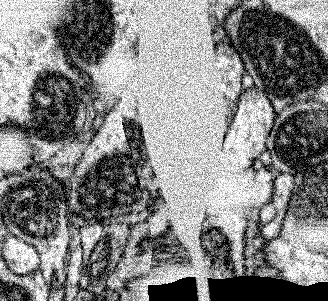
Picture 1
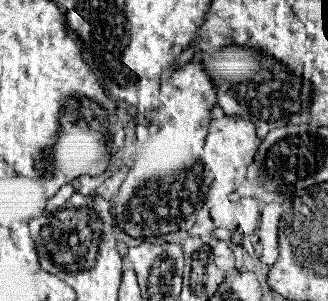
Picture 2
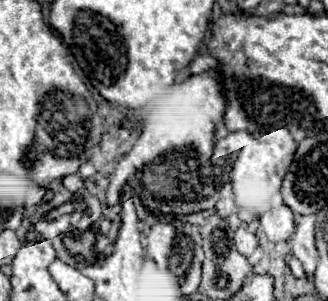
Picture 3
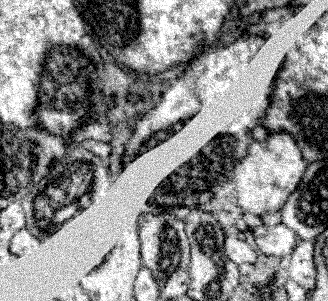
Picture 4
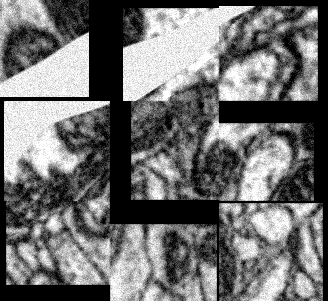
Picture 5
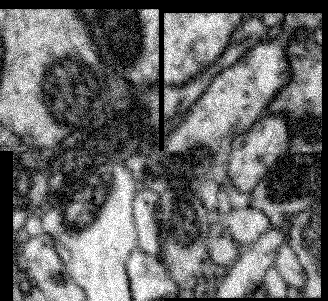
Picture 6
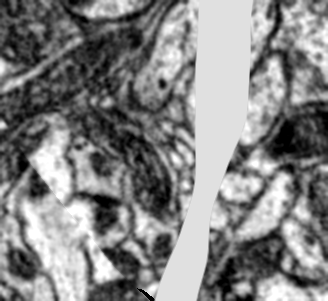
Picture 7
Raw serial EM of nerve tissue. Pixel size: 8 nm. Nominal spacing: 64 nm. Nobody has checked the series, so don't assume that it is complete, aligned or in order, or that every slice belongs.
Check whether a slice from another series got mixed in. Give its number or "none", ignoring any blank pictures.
none

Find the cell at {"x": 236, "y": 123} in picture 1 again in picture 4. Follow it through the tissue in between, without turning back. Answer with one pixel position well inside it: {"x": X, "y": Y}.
{"x": 273, "y": 167}

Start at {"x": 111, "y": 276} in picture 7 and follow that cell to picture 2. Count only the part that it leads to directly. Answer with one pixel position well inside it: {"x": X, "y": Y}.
{"x": 129, "y": 297}

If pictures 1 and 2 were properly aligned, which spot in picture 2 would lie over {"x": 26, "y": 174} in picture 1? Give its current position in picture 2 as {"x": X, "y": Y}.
{"x": 63, "y": 206}

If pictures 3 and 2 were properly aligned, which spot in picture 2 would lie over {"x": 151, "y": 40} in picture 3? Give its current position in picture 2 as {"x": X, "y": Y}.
{"x": 154, "y": 17}

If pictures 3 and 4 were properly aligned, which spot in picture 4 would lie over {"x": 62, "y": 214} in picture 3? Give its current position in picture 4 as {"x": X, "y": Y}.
{"x": 67, "y": 182}

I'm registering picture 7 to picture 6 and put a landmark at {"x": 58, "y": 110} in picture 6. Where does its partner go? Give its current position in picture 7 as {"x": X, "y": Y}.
{"x": 8, "y": 52}

